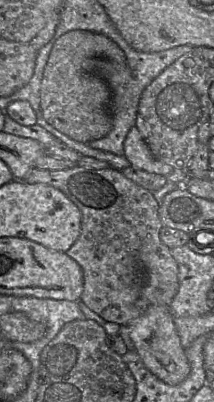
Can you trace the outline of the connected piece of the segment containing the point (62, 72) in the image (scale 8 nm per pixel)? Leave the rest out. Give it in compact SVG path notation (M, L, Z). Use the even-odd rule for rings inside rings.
M86 30L66 32L55 41L41 80L40 107L44 120L60 133L85 144L105 137L112 129L110 87L92 71L93 62L98 58L125 62L123 50L109 37Z

